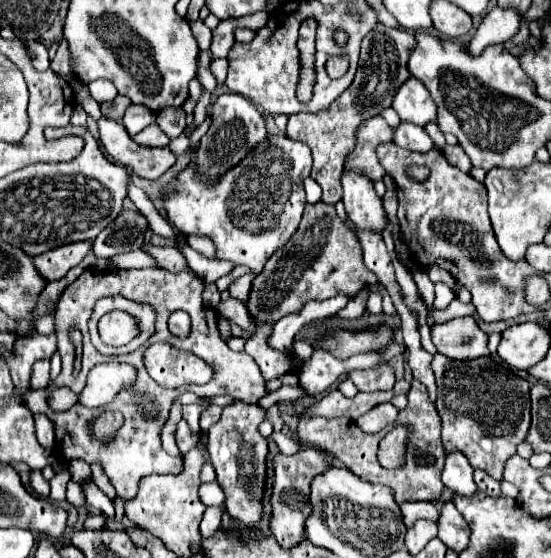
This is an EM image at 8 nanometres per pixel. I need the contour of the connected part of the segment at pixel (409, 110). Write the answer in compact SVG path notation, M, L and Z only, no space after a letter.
M409 76L405 84L397 90L397 96L393 98L393 108L399 114L401 120L425 126L429 120L435 120L435 102L431 100L425 84L421 80Z

